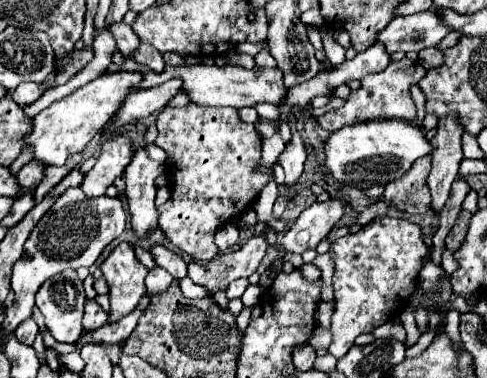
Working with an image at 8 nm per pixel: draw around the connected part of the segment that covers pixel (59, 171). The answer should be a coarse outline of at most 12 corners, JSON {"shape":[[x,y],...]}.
{"shape":[[75,161],[63,167],[45,167],[45,177],[35,189],[35,203],[71,171]]}

